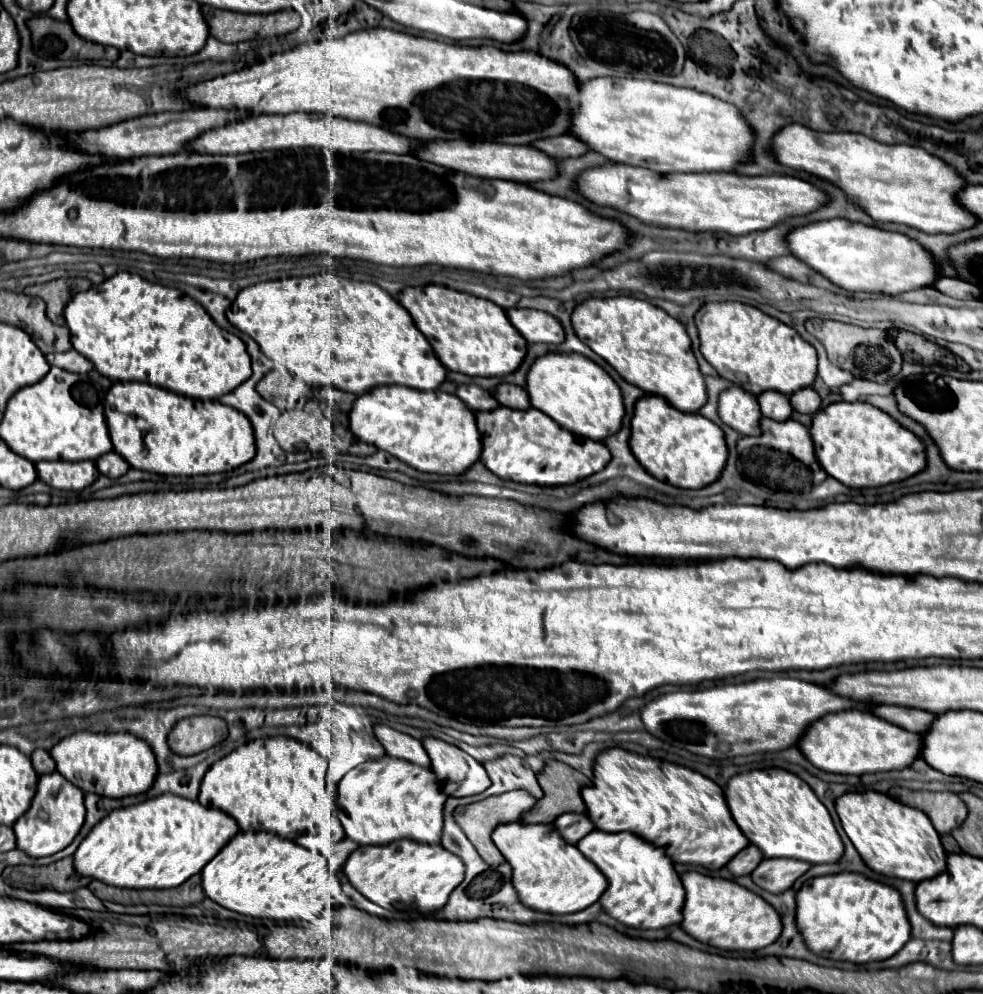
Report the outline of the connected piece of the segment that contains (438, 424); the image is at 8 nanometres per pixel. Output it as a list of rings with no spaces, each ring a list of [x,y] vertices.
[[[377,386],[365,394],[361,394],[353,410],[349,412],[349,428],[353,436],[357,436],[365,444],[373,444],[379,450],[389,452],[391,456],[403,460],[405,464],[435,474],[463,474],[471,464],[475,464],[481,456],[481,436],[475,426],[475,416],[457,400],[455,394],[445,394],[441,390],[413,390],[405,386]]]

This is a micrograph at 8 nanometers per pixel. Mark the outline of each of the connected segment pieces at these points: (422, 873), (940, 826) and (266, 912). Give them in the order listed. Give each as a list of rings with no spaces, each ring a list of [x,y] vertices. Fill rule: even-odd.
[[[395,840],[395,842],[389,842],[389,844],[385,844],[385,846],[359,846],[349,858],[347,858],[347,862],[345,862],[345,866],[343,866],[343,872],[345,872],[345,876],[349,878],[349,882],[365,896],[365,898],[369,898],[371,902],[375,902],[375,904],[379,904],[379,906],[383,906],[383,908],[387,908],[389,904],[393,904],[393,902],[402,902],[405,905],[411,904],[411,906],[415,906],[417,908],[417,912],[422,913],[434,913],[433,912],[425,912],[421,910],[439,910],[439,908],[443,908],[445,906],[445,902],[449,900],[449,894],[463,882],[463,872],[465,872],[465,868],[463,868],[463,862],[455,856],[455,854],[451,854],[451,852],[447,852],[445,848],[441,848],[439,844],[421,844],[421,842],[413,842],[413,840]]]
[[[895,788],[895,798],[925,812],[939,834],[949,834],[951,830],[959,828],[967,816],[965,804],[953,792],[915,792],[907,788]]]
[[[239,832],[201,870],[201,884],[219,906],[255,918],[315,920],[327,898],[327,860],[269,832]]]

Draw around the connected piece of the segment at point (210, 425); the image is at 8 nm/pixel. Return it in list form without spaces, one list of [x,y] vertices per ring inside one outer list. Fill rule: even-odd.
[[[115,382],[105,396],[105,420],[113,450],[135,470],[167,476],[199,476],[233,470],[255,456],[251,422],[219,402],[177,396],[145,382]]]

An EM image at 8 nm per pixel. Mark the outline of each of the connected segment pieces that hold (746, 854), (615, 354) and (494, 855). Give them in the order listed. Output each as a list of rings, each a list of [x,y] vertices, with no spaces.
[[[749,844],[747,848],[743,848],[741,852],[737,852],[733,856],[733,860],[727,862],[727,870],[735,876],[741,876],[741,874],[749,874],[759,862],[763,860],[763,856],[759,854],[759,848]]]
[[[617,296],[617,298],[589,298],[579,304],[571,312],[571,324],[581,342],[585,342],[595,354],[599,354],[607,364],[611,364],[623,380],[629,384],[643,388],[647,394],[663,396],[671,406],[679,408],[681,412],[697,412],[707,402],[707,392],[703,384],[703,376],[699,372],[697,360],[691,350],[691,340],[681,322],[673,320],[661,308],[637,300],[631,296]]]
[[[511,790],[511,792],[499,794],[499,796],[491,796],[491,798],[485,798],[485,800],[473,802],[473,804],[467,804],[467,806],[457,806],[455,812],[453,812],[453,818],[455,818],[455,822],[459,824],[459,828],[465,832],[465,836],[471,840],[471,844],[475,846],[475,850],[479,852],[479,856],[481,856],[489,866],[499,866],[505,858],[501,856],[501,852],[497,850],[497,846],[493,844],[491,832],[493,832],[499,824],[517,822],[519,816],[521,816],[523,812],[527,812],[533,804],[535,804],[535,798],[533,798],[529,792],[525,792],[525,790]]]

